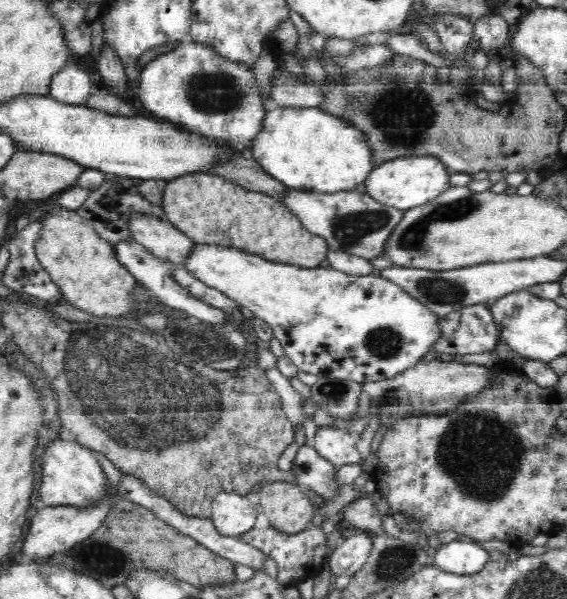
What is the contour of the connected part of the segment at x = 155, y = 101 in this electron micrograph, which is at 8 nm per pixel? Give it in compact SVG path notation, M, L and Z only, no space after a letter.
M188 39L148 62L144 66L143 74L140 75L139 90L135 92L142 107L150 111L154 118L167 119L169 122L179 123L188 131L228 141L232 137L254 139L263 129L268 107L262 102L258 90L256 75L246 63L226 59L215 49Z

